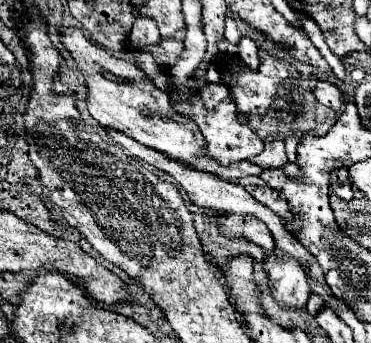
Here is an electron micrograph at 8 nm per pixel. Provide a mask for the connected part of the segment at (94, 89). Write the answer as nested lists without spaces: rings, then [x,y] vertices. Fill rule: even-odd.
[[[76,28],[64,30],[62,42],[70,50],[72,58],[78,62],[78,66],[86,78],[88,112],[104,128],[122,132],[148,148],[160,150],[160,152],[168,154],[170,158],[180,160],[196,170],[204,170],[204,172],[212,172],[216,176],[222,176],[224,180],[242,178],[242,176],[250,176],[250,174],[258,176],[262,172],[262,168],[250,160],[242,160],[240,164],[228,164],[228,166],[216,164],[216,160],[208,160],[204,156],[204,138],[202,138],[202,132],[198,132],[196,124],[192,120],[182,118],[178,112],[172,112],[168,94],[162,92],[160,88],[156,88],[152,84],[152,80],[148,80],[146,74],[140,68],[136,68],[136,64],[132,64],[130,60],[116,58],[116,56],[108,54],[104,46],[94,44]],[[106,74],[114,74],[114,76],[122,78],[124,82],[108,80]],[[144,110],[148,110],[148,114],[144,114]]]

